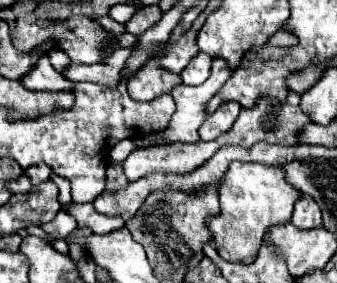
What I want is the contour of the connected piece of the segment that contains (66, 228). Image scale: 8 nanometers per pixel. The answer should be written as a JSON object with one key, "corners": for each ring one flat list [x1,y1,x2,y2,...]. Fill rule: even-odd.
{"corners":[[60,208,60,212,56,214,56,218,44,226,44,230,46,230,48,234,52,234,54,238,66,238,66,236,68,236,72,230,76,230,76,228,78,228,76,220,74,220,64,208]]}

